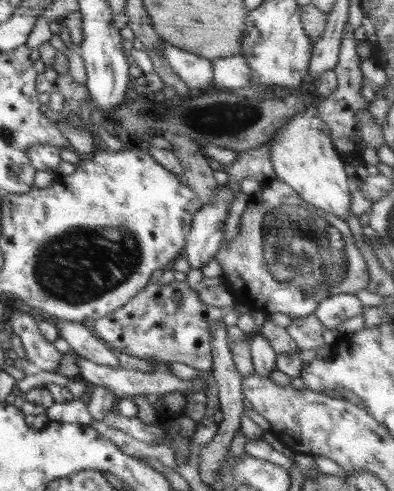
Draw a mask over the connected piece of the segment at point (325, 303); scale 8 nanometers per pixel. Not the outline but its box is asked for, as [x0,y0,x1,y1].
[314,294,364,330]

